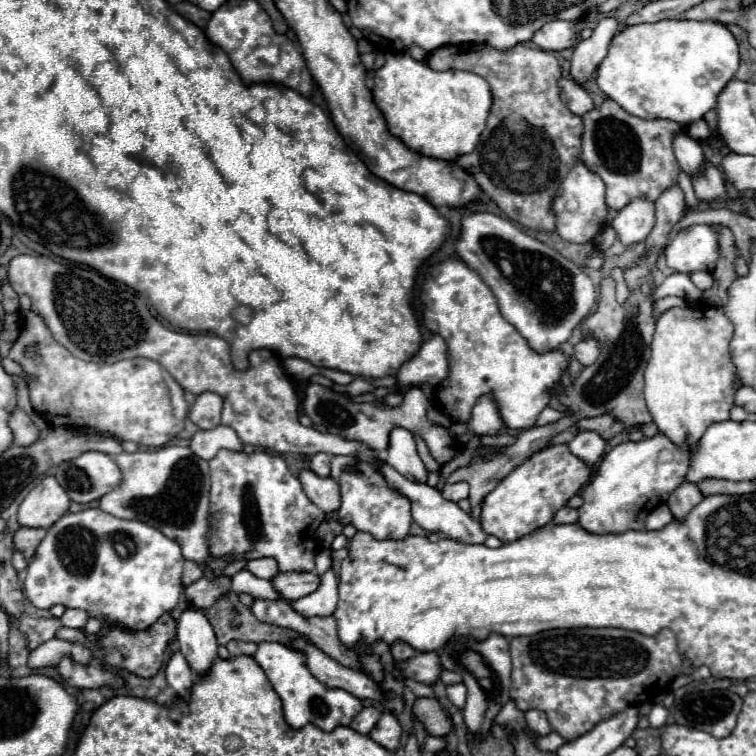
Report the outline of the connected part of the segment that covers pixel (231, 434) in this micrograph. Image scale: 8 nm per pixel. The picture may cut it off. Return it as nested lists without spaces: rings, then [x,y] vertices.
[[[217,426],[213,430],[199,430],[193,438],[191,438],[191,450],[203,458],[203,460],[211,460],[221,448],[227,450],[241,450],[243,442],[237,438],[233,428],[227,426]]]

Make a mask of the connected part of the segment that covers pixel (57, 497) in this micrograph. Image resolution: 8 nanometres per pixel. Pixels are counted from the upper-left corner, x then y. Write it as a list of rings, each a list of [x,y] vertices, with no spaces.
[[[47,476],[37,484],[21,502],[17,510],[19,526],[29,528],[49,528],[69,510],[69,496],[63,492],[53,476]]]

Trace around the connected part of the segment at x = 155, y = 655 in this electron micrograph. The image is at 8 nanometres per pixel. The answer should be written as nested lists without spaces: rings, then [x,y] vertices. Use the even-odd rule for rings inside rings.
[[[165,614],[161,616],[149,630],[143,630],[143,632],[123,632],[123,630],[109,630],[99,644],[91,644],[83,630],[73,630],[73,628],[61,628],[57,632],[57,638],[63,638],[63,640],[71,640],[71,642],[83,642],[87,644],[93,652],[95,652],[95,660],[99,662],[107,662],[115,668],[123,668],[127,672],[133,672],[141,678],[151,678],[159,672],[161,664],[163,664],[163,654],[165,654],[165,646],[169,644],[169,640],[175,636],[175,620],[171,618],[171,614]]]

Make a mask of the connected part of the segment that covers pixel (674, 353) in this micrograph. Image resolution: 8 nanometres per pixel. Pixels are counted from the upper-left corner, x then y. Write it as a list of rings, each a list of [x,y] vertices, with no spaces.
[[[671,308],[663,312],[657,320],[651,344],[651,358],[645,368],[645,402],[659,432],[677,446],[687,444],[691,452],[697,450],[707,426],[729,420],[729,410],[735,396],[735,368],[729,356],[731,332],[731,322],[719,308]]]

